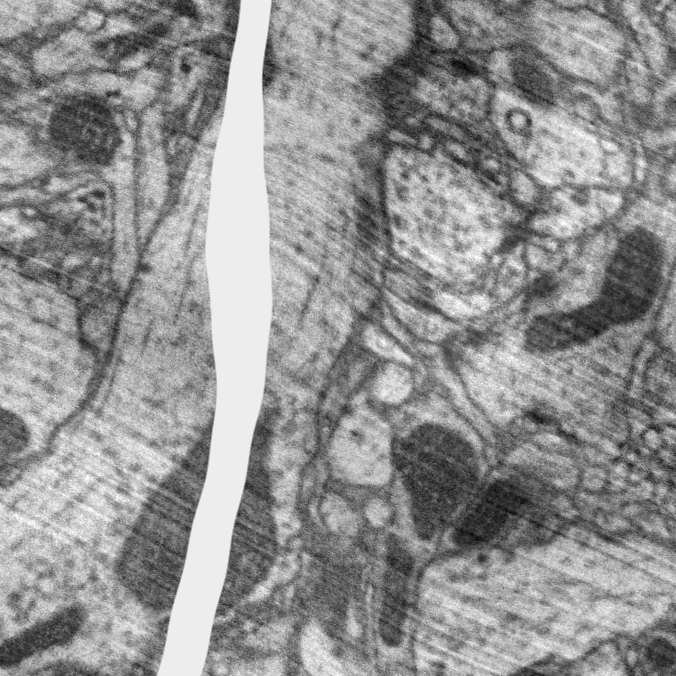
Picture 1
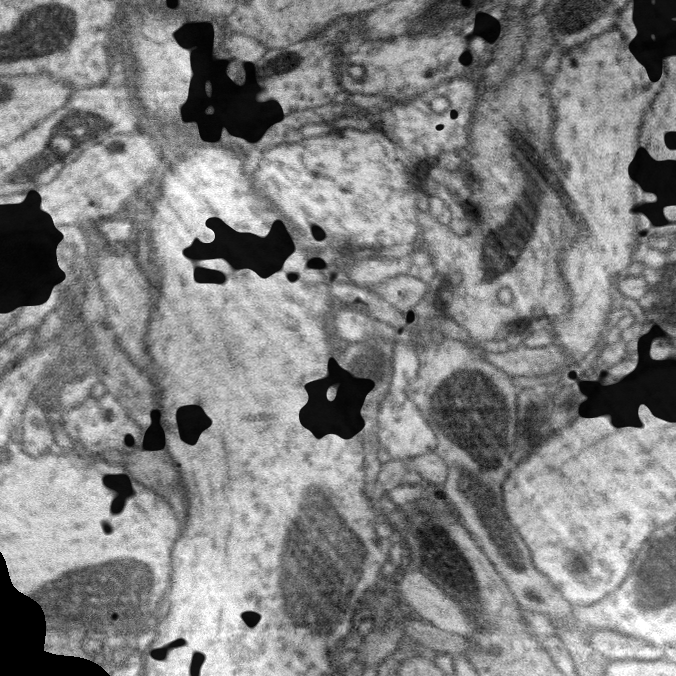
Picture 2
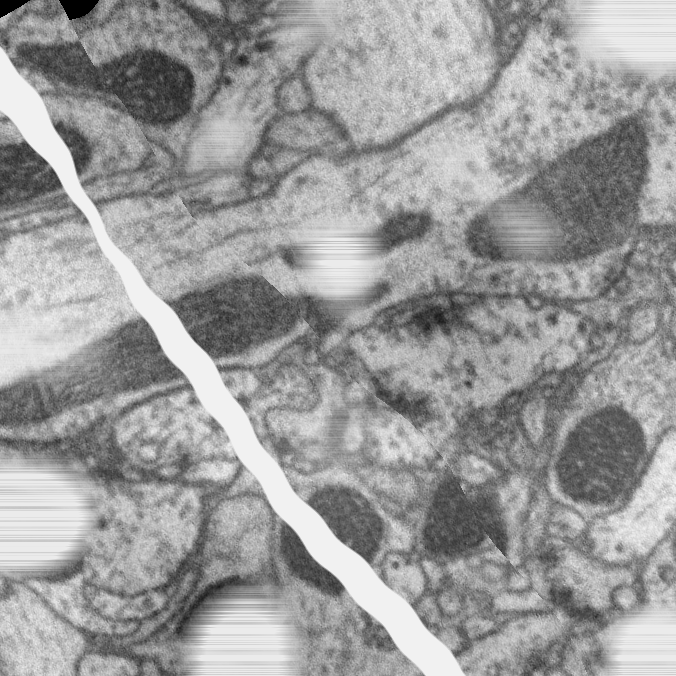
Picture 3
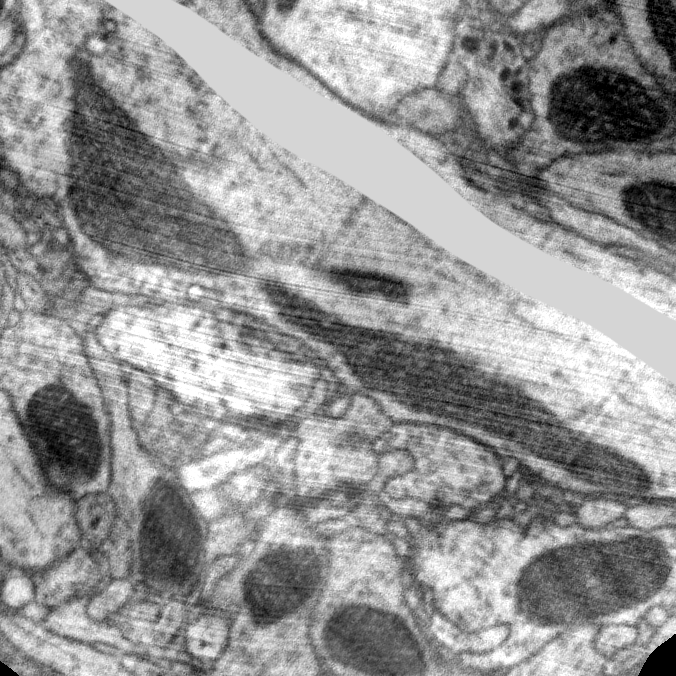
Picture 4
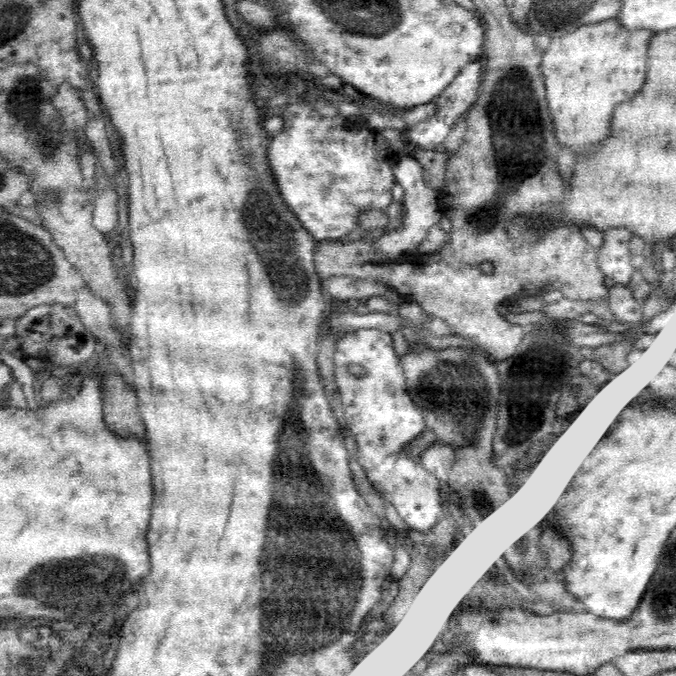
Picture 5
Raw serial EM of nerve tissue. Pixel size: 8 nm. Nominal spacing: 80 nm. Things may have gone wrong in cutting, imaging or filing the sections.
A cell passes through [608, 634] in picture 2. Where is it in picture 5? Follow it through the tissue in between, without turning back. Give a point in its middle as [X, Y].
[639, 666]

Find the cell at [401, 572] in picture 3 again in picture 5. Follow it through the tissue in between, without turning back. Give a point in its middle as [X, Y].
[615, 260]

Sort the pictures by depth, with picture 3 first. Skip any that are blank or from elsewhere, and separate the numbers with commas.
3, 4, 5, 1, 2

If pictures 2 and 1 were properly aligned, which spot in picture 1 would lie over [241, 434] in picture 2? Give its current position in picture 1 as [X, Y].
[176, 363]

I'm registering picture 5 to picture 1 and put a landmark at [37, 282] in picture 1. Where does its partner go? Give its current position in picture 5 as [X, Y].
[47, 415]

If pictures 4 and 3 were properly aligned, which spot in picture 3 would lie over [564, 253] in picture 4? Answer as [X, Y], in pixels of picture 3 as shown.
[130, 223]

